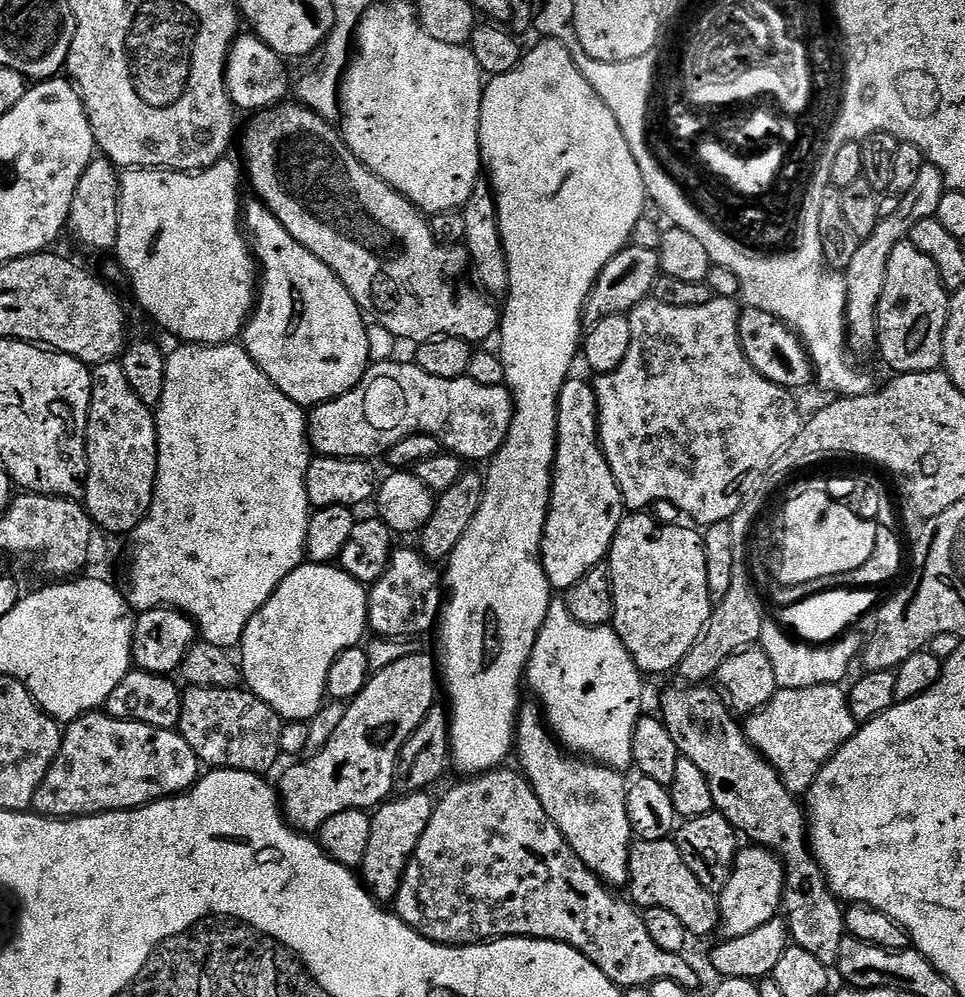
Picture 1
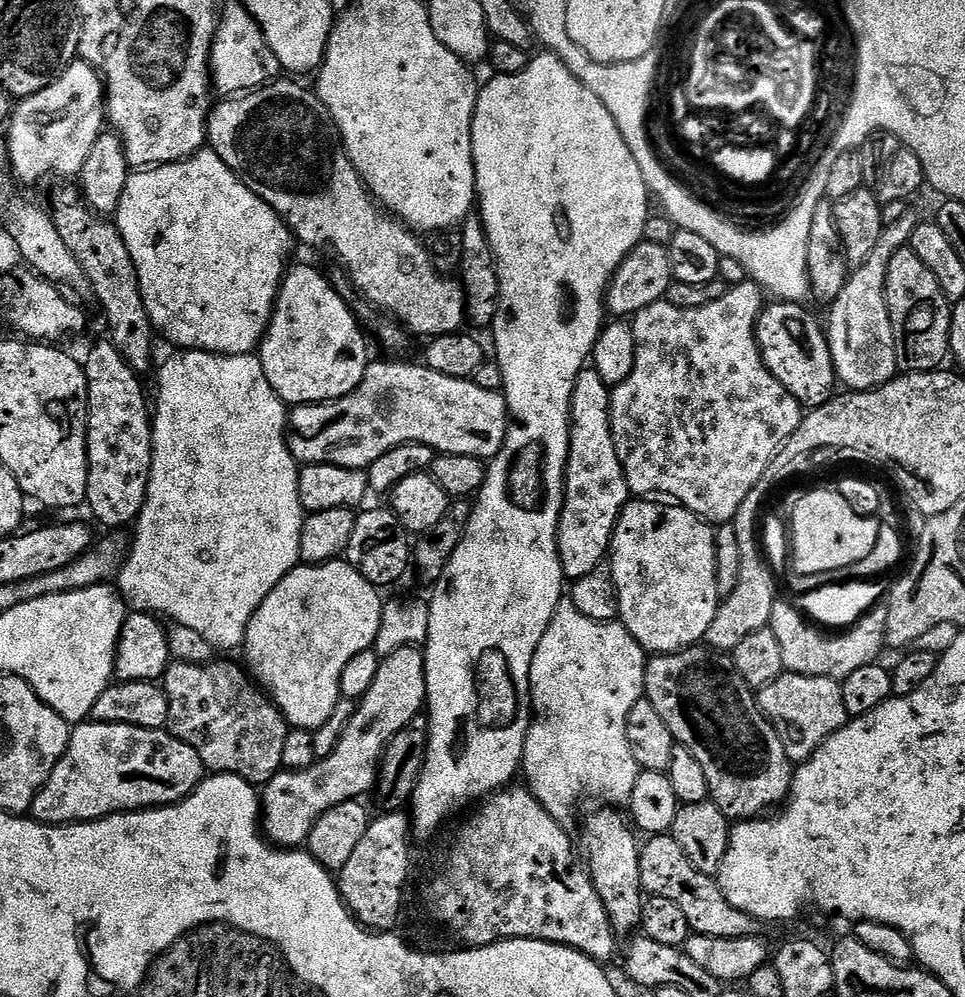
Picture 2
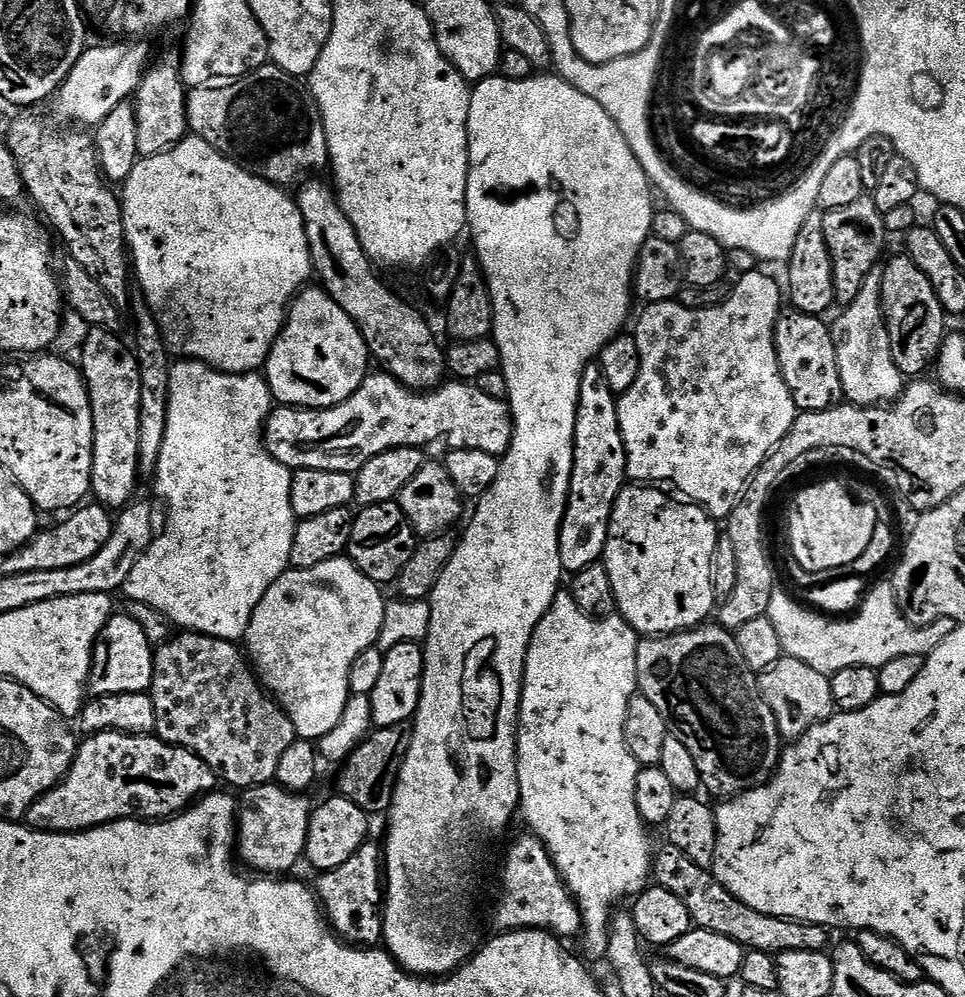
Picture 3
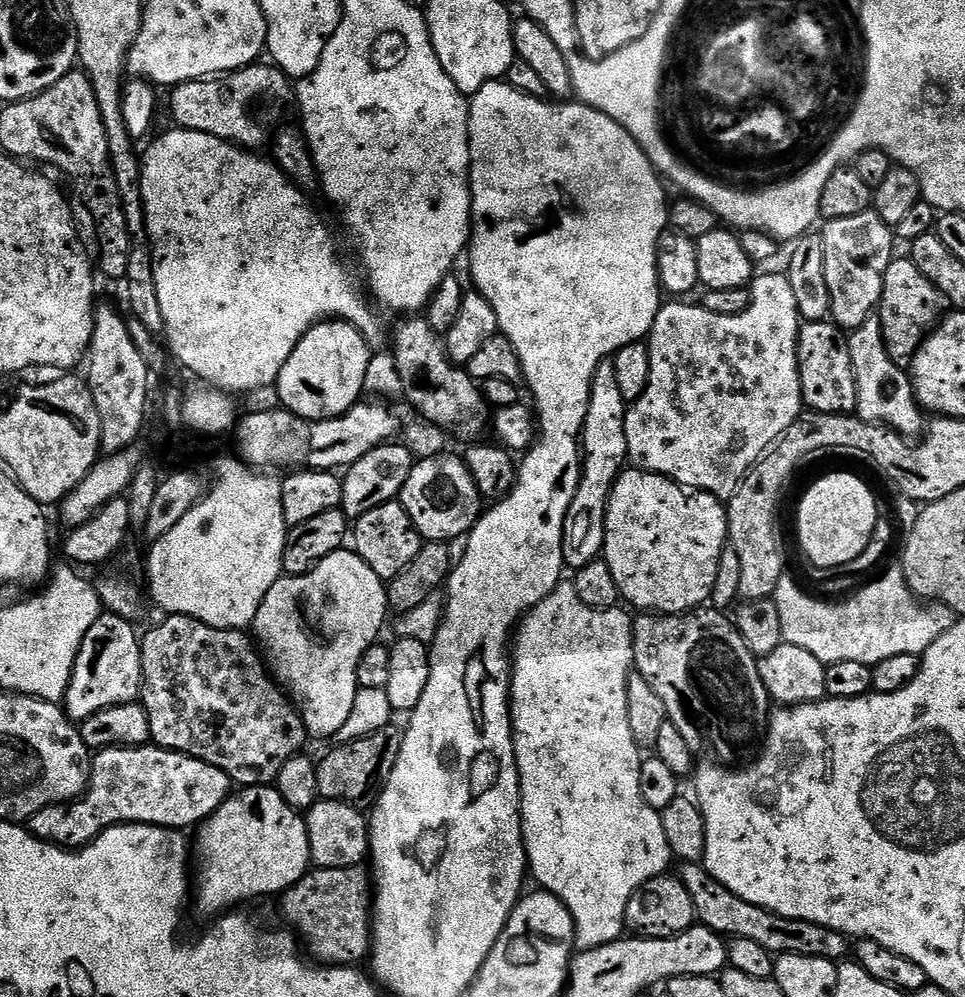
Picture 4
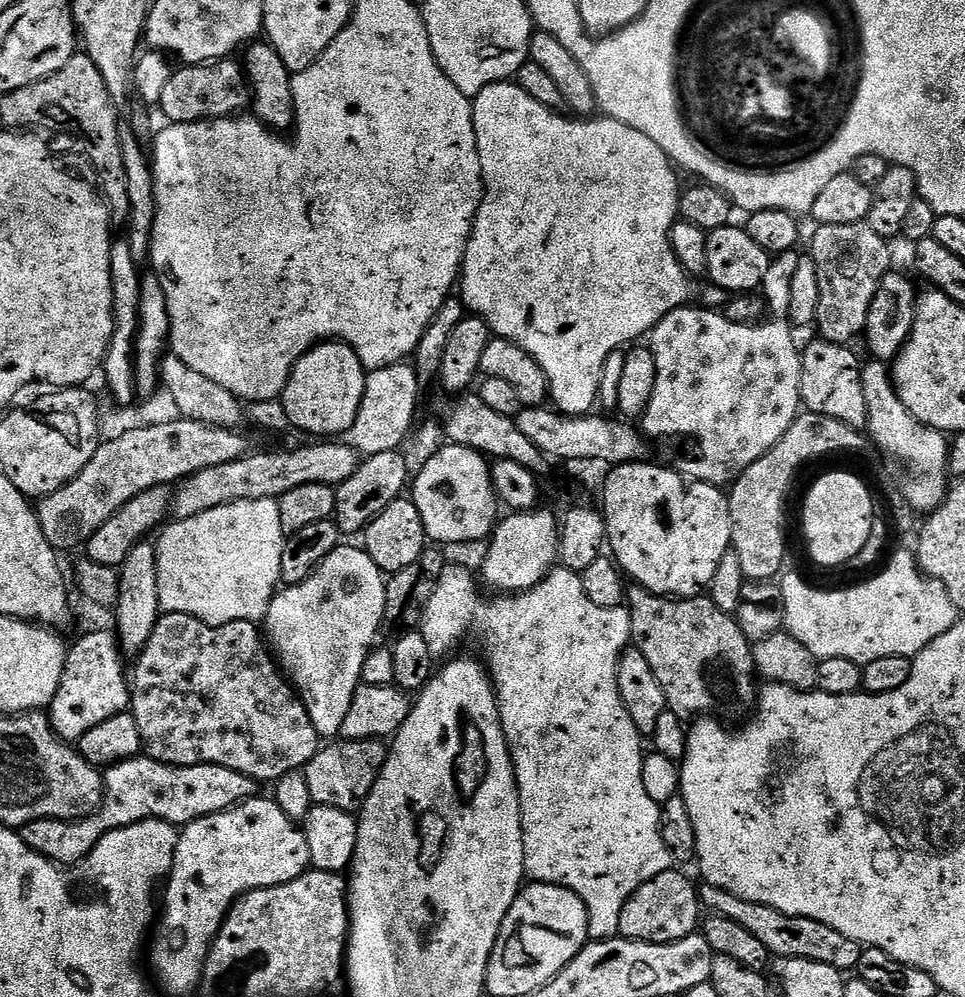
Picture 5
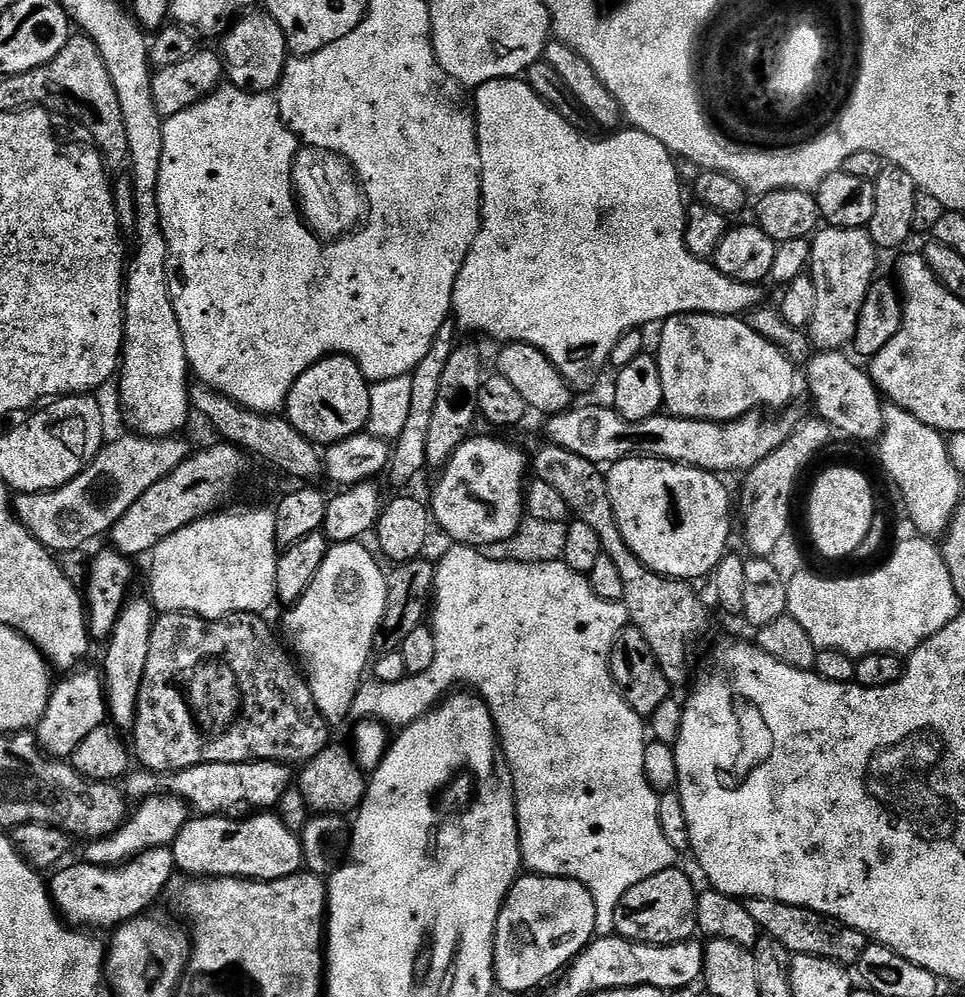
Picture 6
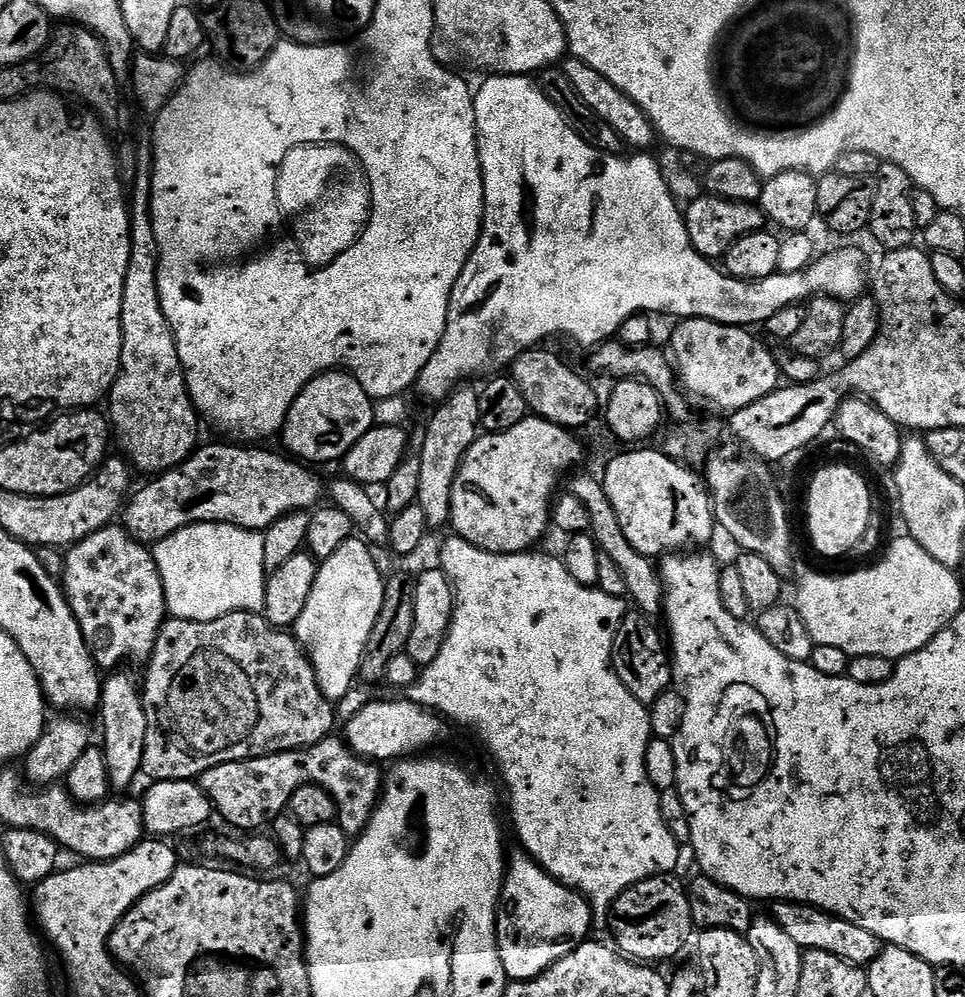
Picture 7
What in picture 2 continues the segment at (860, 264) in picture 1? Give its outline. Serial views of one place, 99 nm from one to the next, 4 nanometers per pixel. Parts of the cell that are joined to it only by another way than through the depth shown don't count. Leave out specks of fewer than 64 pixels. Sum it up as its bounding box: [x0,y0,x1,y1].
[826,210,922,392]

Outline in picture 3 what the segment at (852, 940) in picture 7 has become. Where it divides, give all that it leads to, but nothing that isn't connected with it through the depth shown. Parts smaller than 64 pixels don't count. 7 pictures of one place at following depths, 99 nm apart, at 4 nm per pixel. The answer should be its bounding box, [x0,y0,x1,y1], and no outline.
[654,843,829,954]

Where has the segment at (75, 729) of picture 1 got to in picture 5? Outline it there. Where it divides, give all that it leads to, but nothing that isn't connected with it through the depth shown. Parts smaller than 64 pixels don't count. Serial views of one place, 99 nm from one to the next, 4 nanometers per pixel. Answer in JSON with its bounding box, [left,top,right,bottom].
[19,754,257,866]

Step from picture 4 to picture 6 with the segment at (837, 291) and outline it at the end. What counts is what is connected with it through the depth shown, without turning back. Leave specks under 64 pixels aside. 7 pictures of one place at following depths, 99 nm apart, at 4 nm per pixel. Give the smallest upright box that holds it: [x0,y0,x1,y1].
[806,227,877,352]

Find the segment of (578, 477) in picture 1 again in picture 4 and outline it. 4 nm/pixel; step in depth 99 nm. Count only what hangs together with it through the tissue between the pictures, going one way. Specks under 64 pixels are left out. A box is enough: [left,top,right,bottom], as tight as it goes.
[562,358,629,570]

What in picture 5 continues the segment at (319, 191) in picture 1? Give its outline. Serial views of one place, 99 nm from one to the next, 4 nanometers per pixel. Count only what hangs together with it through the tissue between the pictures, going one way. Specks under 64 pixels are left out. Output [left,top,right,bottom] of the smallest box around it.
[158,58,250,124]

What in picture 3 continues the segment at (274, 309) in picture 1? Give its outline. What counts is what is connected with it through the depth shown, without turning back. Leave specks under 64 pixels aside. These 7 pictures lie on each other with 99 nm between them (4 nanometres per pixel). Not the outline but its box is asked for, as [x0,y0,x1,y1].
[266,286,370,408]

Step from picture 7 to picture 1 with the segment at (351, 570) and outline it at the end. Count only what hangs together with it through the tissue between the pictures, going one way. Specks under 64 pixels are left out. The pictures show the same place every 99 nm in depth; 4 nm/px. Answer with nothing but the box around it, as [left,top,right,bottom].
[238,562,369,722]

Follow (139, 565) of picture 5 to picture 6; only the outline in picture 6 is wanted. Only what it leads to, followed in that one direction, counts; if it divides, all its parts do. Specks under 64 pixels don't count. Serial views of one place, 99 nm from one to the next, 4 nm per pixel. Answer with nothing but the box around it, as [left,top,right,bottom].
[102,594,154,734]

